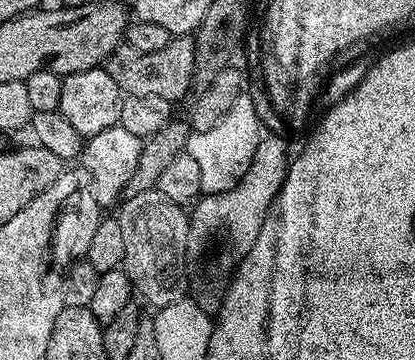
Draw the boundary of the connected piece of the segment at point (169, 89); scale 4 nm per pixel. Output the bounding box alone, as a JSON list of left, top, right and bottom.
[103,36,194,103]

